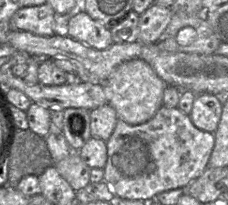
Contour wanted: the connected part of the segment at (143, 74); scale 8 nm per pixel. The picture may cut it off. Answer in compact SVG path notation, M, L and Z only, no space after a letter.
M132 59L117 66L104 82L107 101L117 113L117 118L130 125L139 125L150 120L163 105L166 83L153 68L142 59Z

